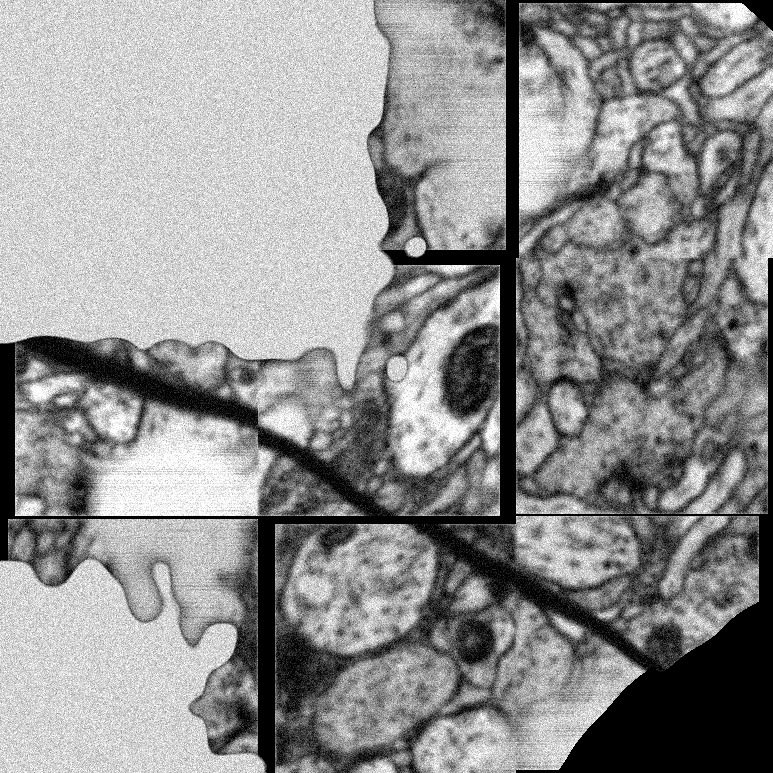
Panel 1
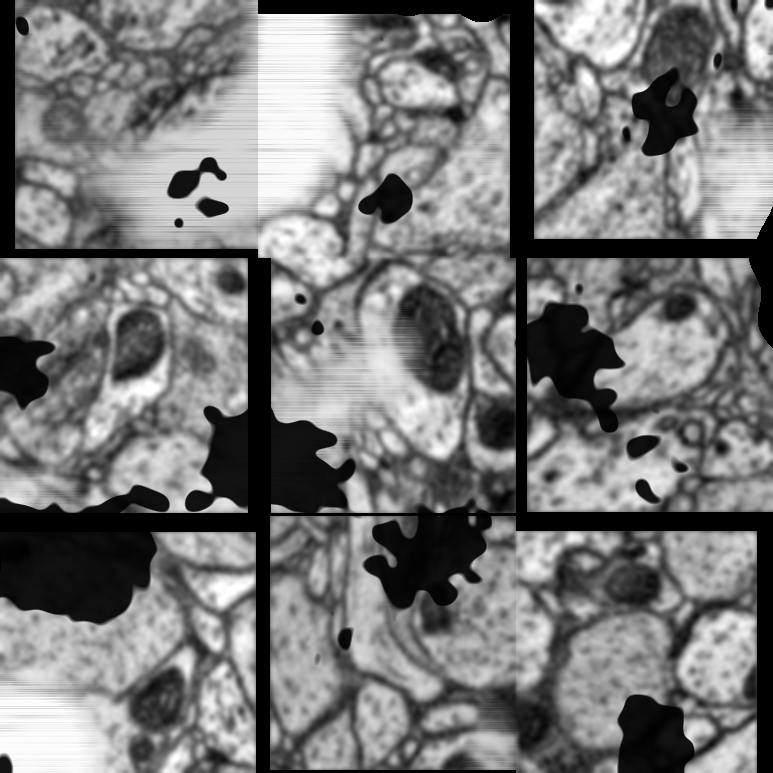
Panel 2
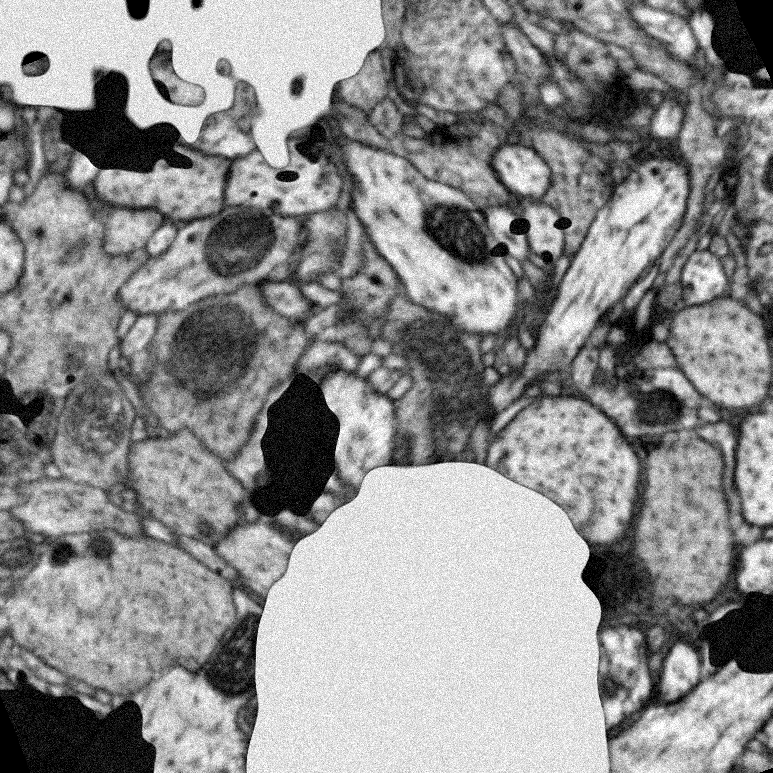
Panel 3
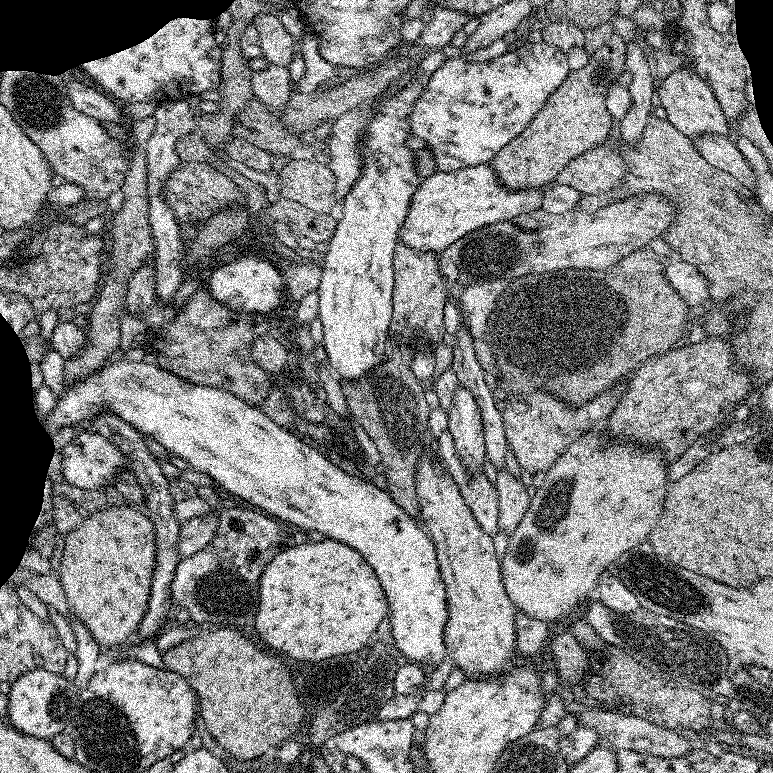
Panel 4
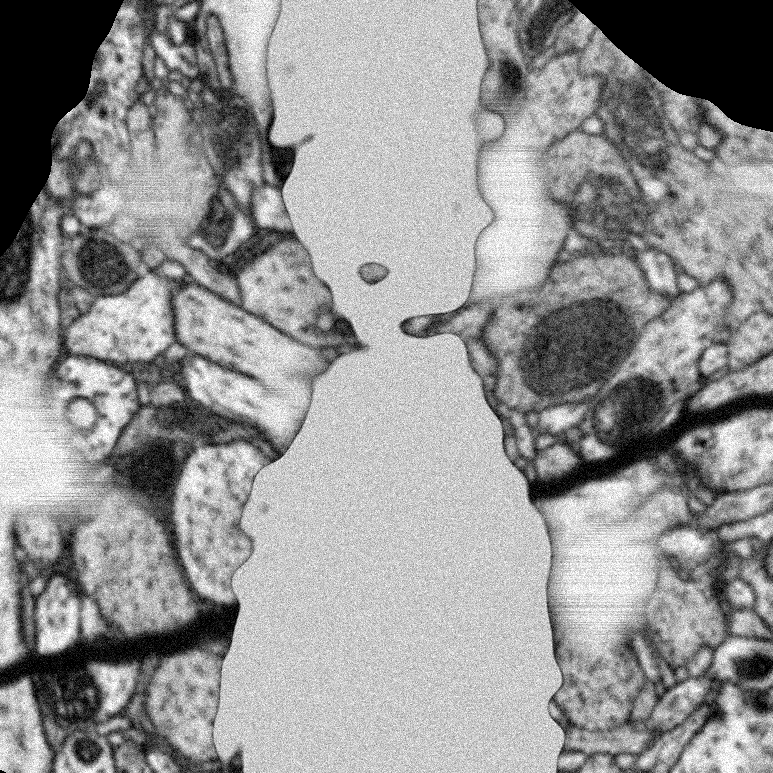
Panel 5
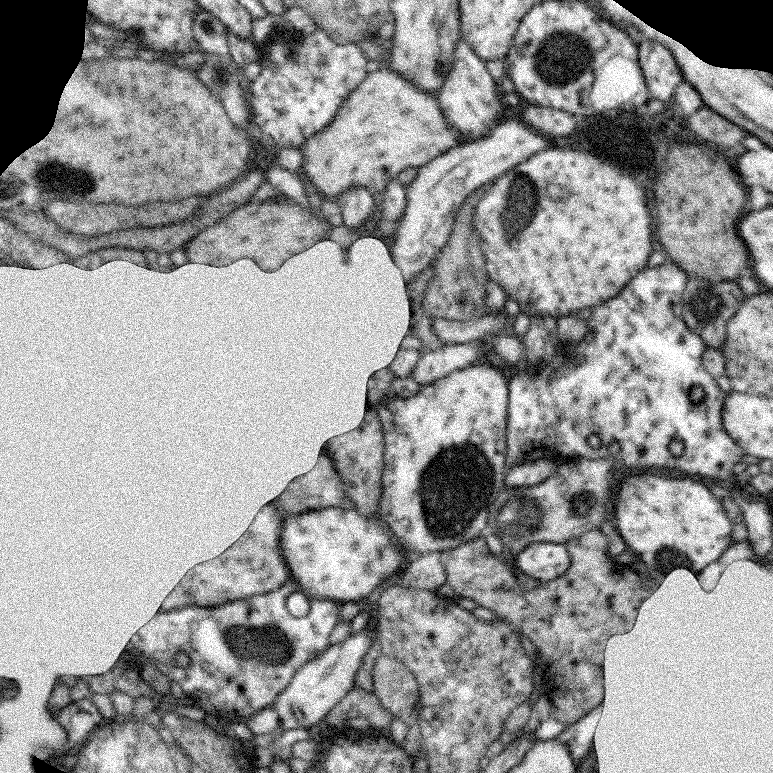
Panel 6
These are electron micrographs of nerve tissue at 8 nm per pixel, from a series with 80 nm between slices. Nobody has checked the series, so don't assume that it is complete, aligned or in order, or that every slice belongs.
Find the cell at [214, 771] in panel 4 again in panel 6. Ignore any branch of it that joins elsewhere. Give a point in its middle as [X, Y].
[764, 168]

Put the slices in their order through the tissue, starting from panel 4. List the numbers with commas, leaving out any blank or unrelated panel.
4, 5, 3, 1, 2, 6

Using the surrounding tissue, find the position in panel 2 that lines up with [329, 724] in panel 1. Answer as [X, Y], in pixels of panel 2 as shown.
[578, 734]

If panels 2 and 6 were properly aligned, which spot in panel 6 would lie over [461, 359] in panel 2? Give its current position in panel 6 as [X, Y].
[487, 491]

